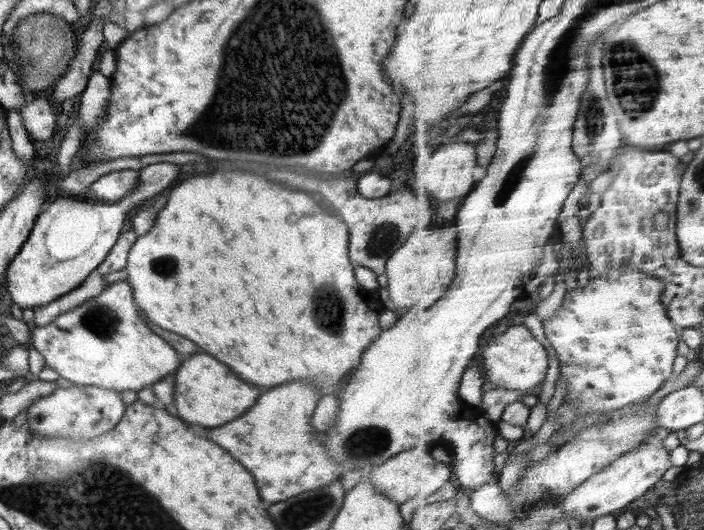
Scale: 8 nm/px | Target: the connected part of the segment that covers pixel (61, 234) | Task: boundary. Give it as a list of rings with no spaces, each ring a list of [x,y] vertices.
[[[168,162],[141,168],[136,188],[128,196],[115,202],[78,201],[60,196],[50,199],[37,216],[26,243],[6,269],[5,287],[14,304],[22,309],[50,304],[80,286],[118,241],[128,210],[162,192],[176,179],[179,172],[179,165]]]

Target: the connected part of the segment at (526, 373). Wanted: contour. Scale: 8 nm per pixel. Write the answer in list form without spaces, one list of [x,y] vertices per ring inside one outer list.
[[[524,323],[510,327],[506,334],[492,340],[484,358],[486,364],[483,372],[486,372],[486,380],[492,381],[502,389],[519,390],[524,397],[530,395],[533,388],[540,386],[548,378],[552,360],[544,343],[538,342],[536,335]]]

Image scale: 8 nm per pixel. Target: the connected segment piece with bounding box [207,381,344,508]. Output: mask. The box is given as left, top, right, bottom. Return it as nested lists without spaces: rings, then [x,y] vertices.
[[[298,381],[261,392],[256,404],[238,420],[212,428],[207,438],[234,456],[256,478],[264,508],[340,480],[344,469],[328,455],[326,446],[317,442],[317,430],[311,425],[321,397],[319,390],[312,383]]]

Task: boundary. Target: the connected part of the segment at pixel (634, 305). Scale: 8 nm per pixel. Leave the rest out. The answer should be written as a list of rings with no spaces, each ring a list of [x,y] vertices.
[[[633,266],[609,269],[602,276],[591,276],[583,289],[577,287],[566,295],[557,313],[545,320],[548,338],[560,360],[561,377],[569,384],[566,405],[575,404],[579,416],[592,412],[619,412],[629,404],[637,405],[654,396],[673,379],[680,334],[664,303],[665,290],[666,283],[662,279]]]

